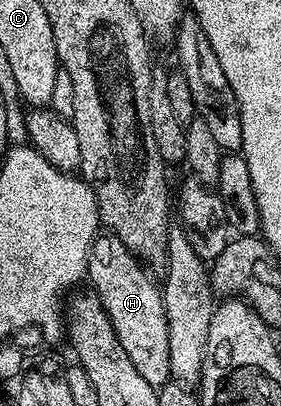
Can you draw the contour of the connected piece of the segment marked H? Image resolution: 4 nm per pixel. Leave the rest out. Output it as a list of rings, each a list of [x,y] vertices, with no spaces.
[[[102,232],[90,246],[86,272],[104,312],[112,314],[112,322],[116,322],[114,331],[124,336],[128,354],[132,354],[132,364],[140,368],[140,376],[155,388],[165,386],[171,381],[168,338],[164,338],[164,328],[168,328],[168,324],[160,322],[160,308],[164,308],[162,292],[159,283],[150,279],[151,271],[139,262],[136,255],[128,252],[128,248],[124,248],[113,232]]]

